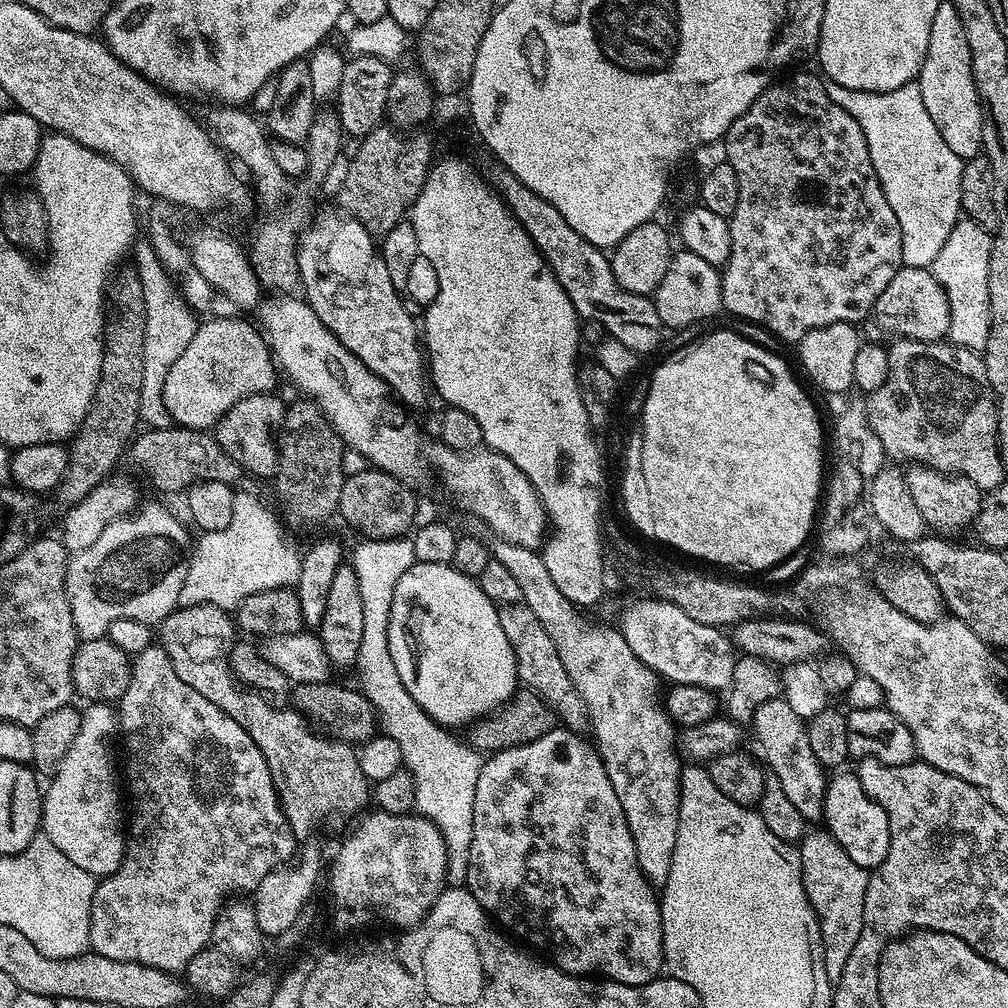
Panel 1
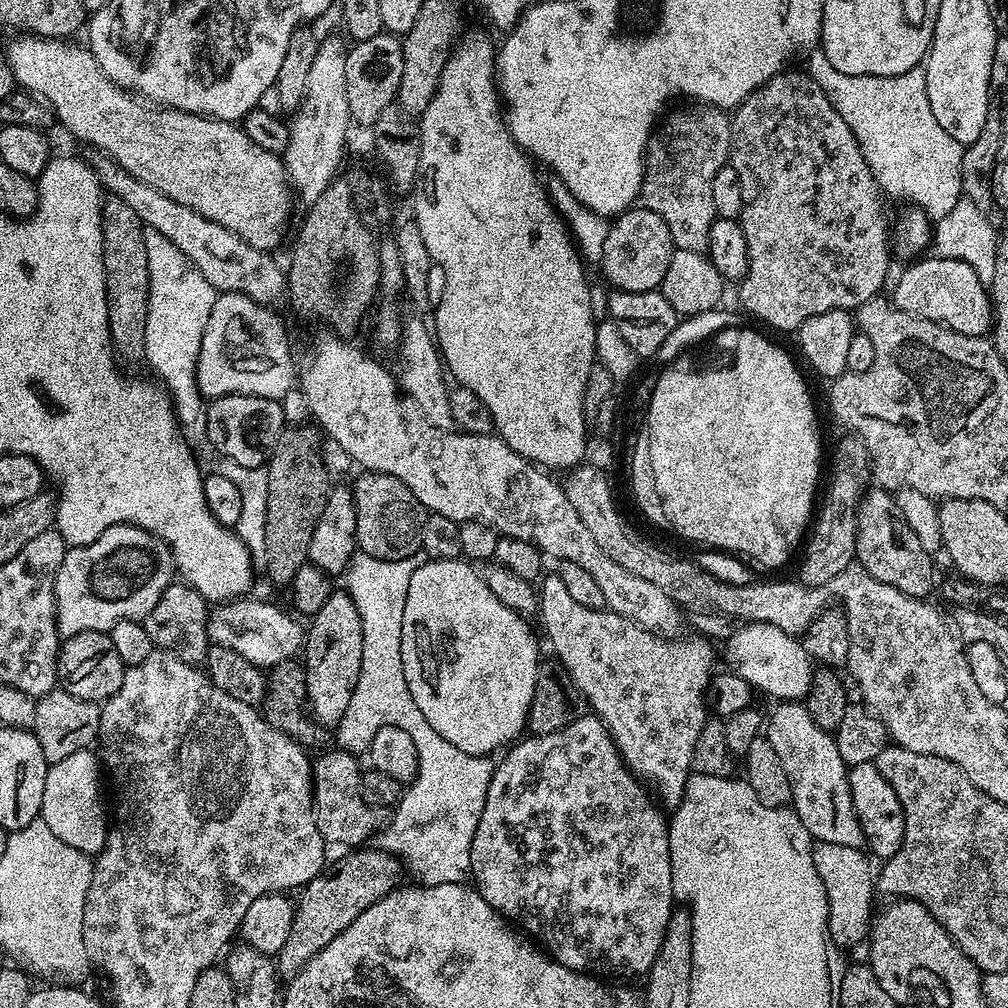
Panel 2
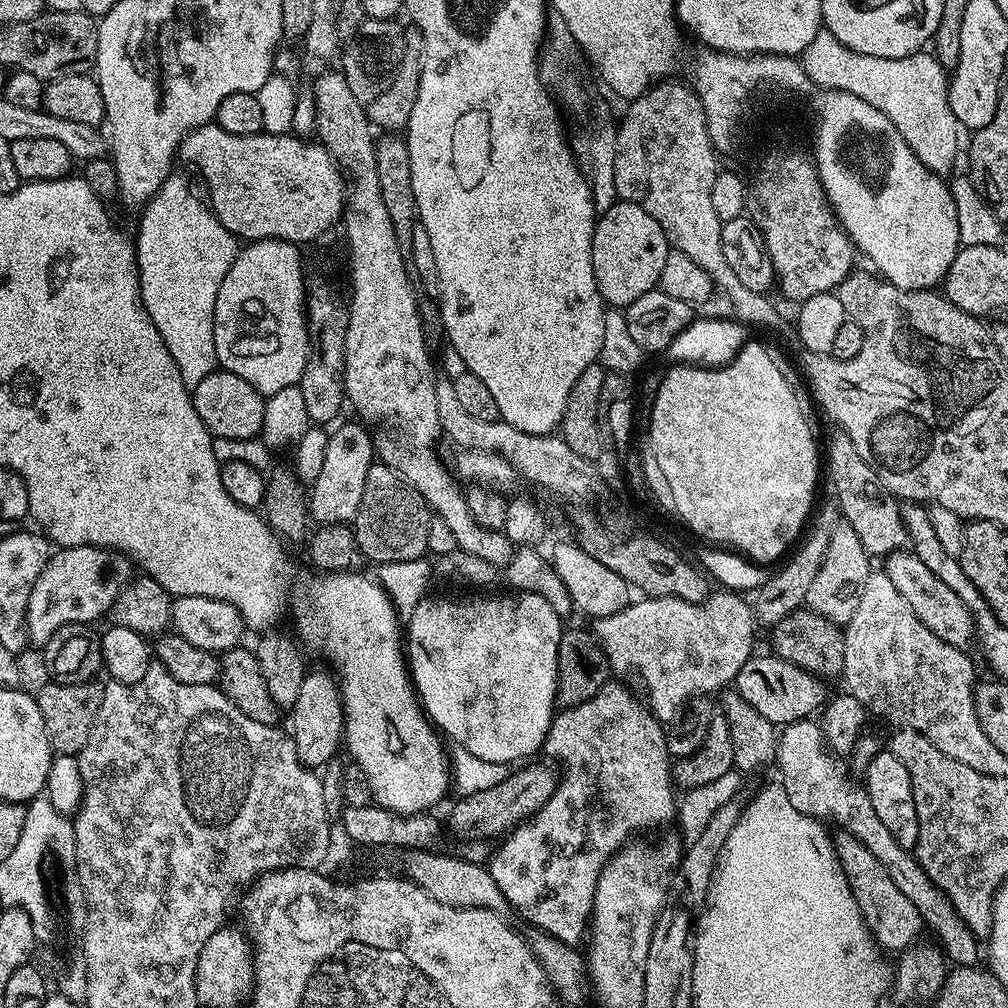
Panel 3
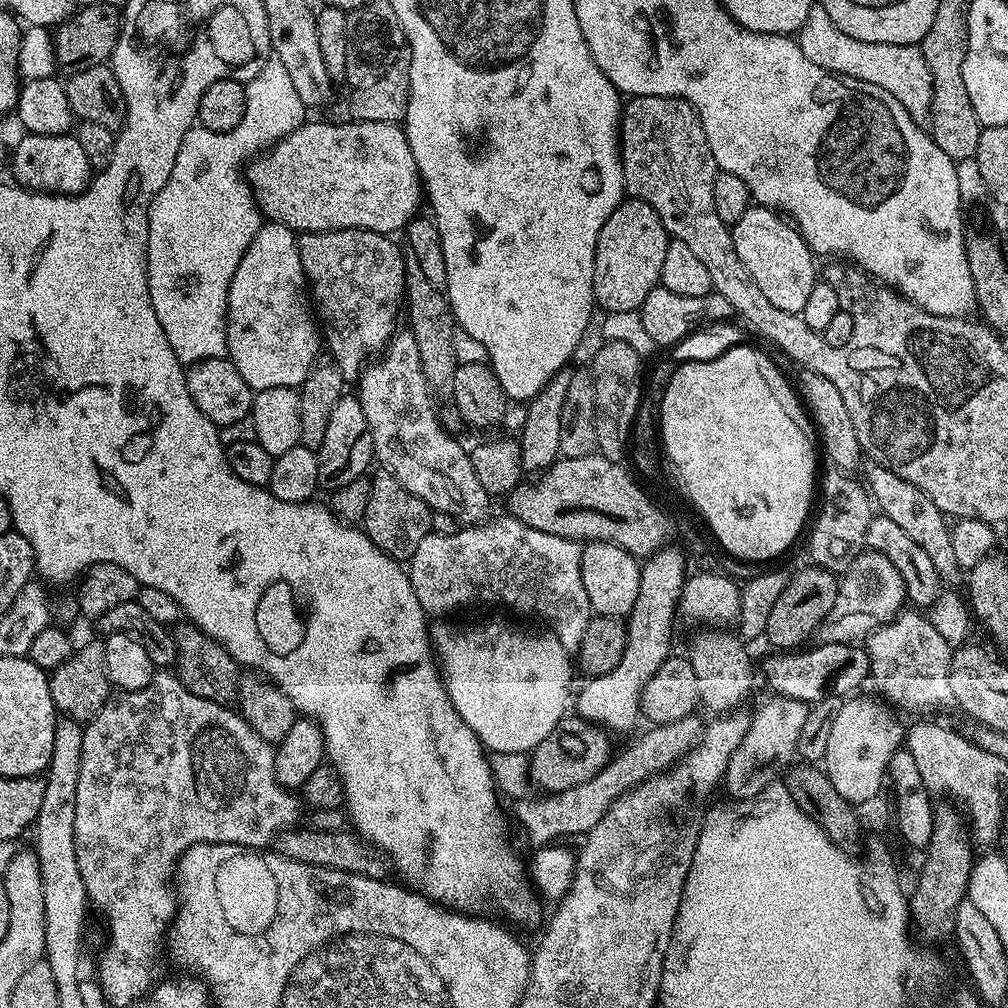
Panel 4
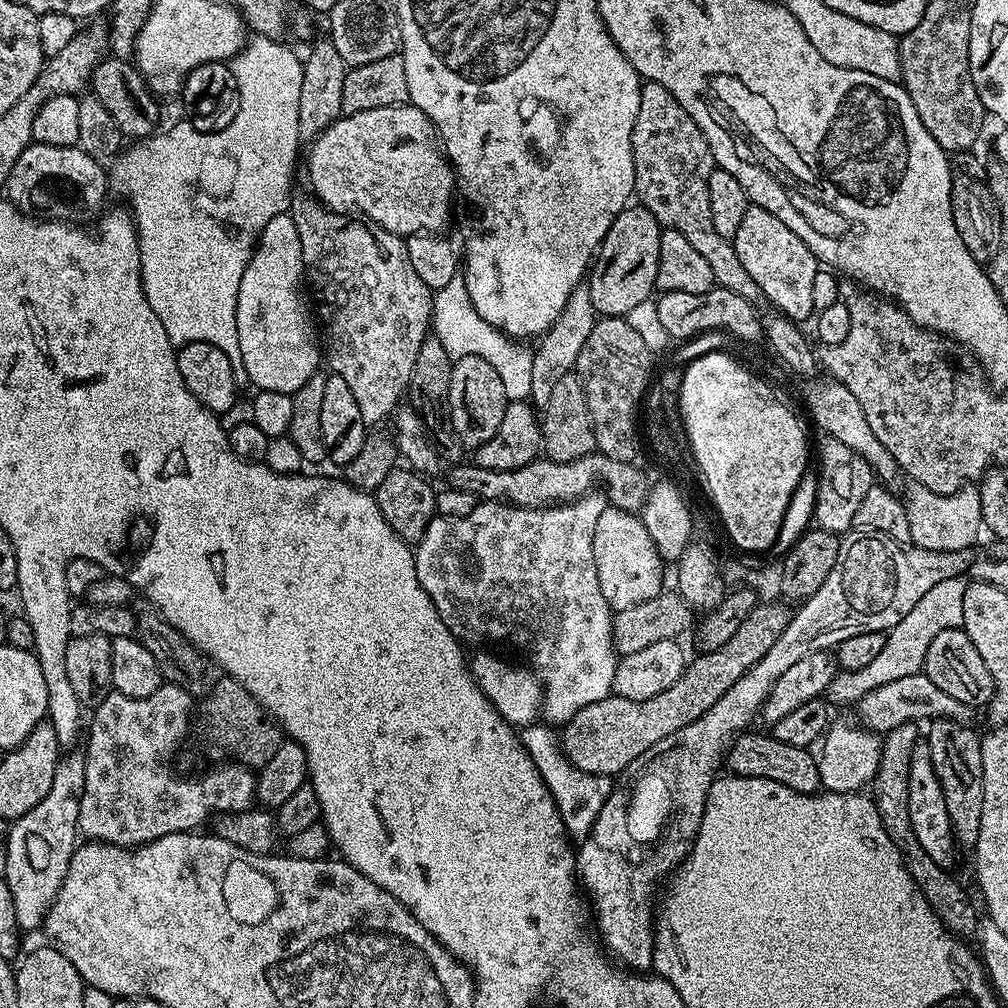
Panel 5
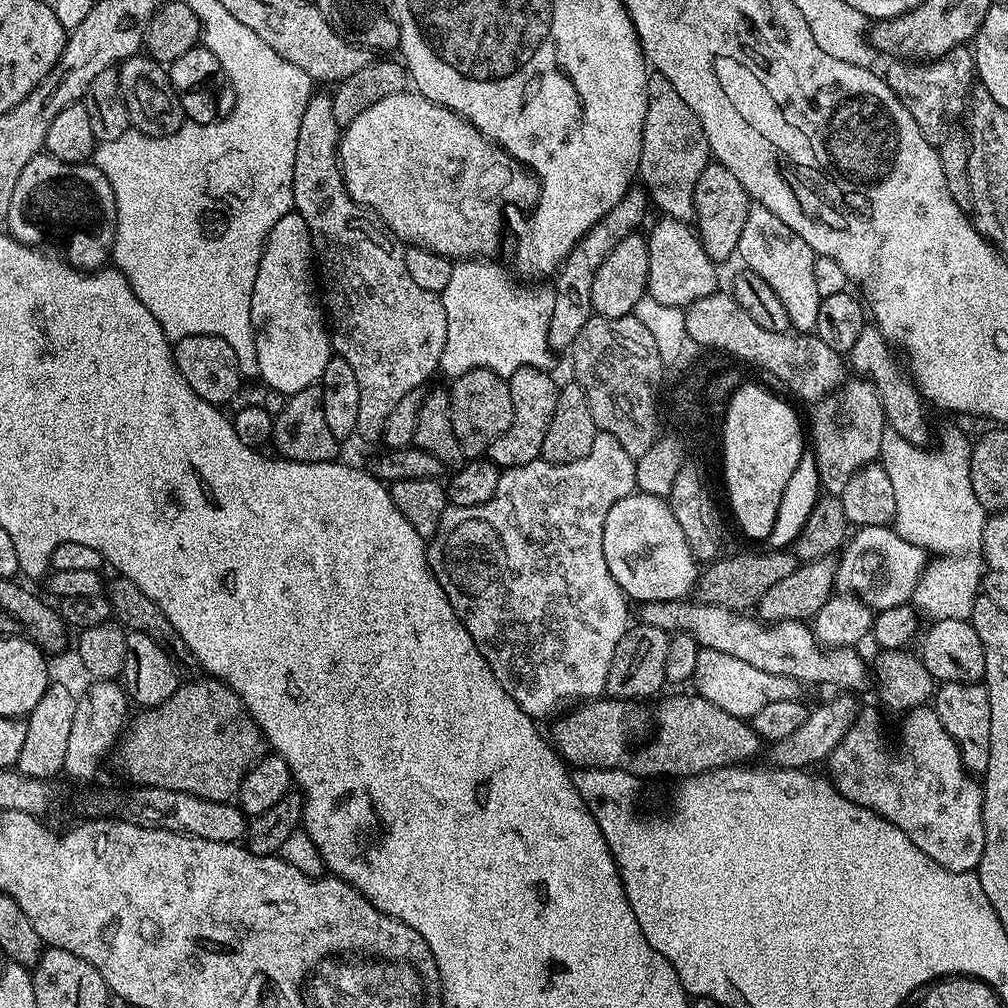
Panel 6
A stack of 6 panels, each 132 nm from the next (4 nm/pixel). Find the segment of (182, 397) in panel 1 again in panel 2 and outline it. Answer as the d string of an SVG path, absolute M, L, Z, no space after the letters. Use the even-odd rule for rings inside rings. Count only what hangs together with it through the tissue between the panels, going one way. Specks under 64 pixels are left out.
M237 292L217 295L202 348L198 350L196 381L205 398L246 394L281 401L298 380L297 365L292 365L292 344L275 307L259 304Z

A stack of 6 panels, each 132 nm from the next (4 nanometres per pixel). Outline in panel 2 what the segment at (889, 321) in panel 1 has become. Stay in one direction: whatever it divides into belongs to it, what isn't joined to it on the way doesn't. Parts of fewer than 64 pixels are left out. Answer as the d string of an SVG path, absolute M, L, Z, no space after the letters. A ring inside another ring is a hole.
M935 254L929 255L929 260L925 258L917 259L900 277L891 285L892 294L890 300L898 310L902 310L906 314L914 314L918 318L926 318L930 322L938 322L945 324L950 330L961 332L967 336L989 335L992 321L992 302L990 299L989 289L986 284L980 280L975 270L964 261L958 261L954 258L942 257Z

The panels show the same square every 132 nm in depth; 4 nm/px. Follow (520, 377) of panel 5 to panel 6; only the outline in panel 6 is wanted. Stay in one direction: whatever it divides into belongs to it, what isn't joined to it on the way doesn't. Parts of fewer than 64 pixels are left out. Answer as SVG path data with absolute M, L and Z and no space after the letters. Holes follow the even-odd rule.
M460 258L453 263L450 270L450 282L446 285L446 290L442 293L442 299L446 306L446 346L442 350L439 371L445 372L448 378L461 376L463 372L469 372L475 368L485 368L494 374L502 377L512 376L520 368L542 368L551 369L553 353L548 346L548 331L550 330L550 314L552 313L552 288L519 288L498 265L492 264L488 258Z

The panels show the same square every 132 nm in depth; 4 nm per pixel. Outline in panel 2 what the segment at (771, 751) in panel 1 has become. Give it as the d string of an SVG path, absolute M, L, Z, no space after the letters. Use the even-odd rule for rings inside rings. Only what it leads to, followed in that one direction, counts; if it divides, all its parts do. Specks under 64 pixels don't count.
M780 702L775 706L772 717L766 720L766 735L786 769L786 778L790 778L792 811L798 814L813 841L863 849L862 826L850 794L849 765L844 764L842 754L838 754L835 735L822 730L822 726L810 718L803 703Z

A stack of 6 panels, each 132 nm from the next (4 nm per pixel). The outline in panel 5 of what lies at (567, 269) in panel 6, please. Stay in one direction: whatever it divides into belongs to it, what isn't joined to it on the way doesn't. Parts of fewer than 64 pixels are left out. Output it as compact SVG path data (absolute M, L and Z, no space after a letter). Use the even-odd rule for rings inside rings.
M581 282L570 294L570 298L566 298L566 306L562 306L562 314L558 314L558 318L554 318L554 326L550 326L550 330L539 337L537 348L532 352L532 373L530 374L530 390L532 391L530 400L533 405L543 406L546 402L550 402L550 393L554 391L554 386L561 378L566 378L568 372L573 371L578 362L578 354L582 354L582 346L586 342L586 338L590 338L590 330L594 330L598 319L598 313L594 302L590 302L590 290L587 283Z

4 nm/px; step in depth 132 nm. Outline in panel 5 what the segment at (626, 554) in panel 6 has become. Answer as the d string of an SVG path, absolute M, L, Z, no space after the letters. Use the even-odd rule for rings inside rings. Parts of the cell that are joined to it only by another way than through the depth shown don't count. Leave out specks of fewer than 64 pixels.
M604 507L598 517L598 526L594 526L594 566L598 566L598 586L602 586L602 595L613 613L626 610L638 602L646 602L665 587L665 565L646 532L643 519L635 512Z

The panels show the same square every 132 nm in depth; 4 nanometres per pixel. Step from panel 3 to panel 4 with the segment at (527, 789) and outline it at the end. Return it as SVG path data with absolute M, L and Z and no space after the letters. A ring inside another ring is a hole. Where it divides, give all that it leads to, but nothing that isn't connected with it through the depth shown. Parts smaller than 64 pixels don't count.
M575 714L565 715L564 719L538 742L538 746L532 749L528 761L528 774L533 785L540 787L544 794L570 790L582 782L590 782L594 774L598 774L608 765L614 755L612 749L613 737L605 729L591 724Z

